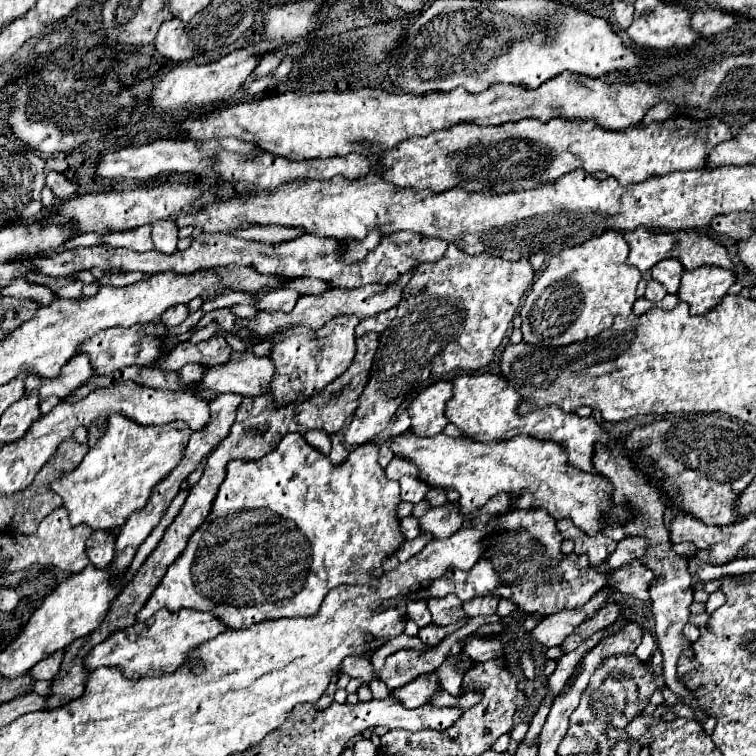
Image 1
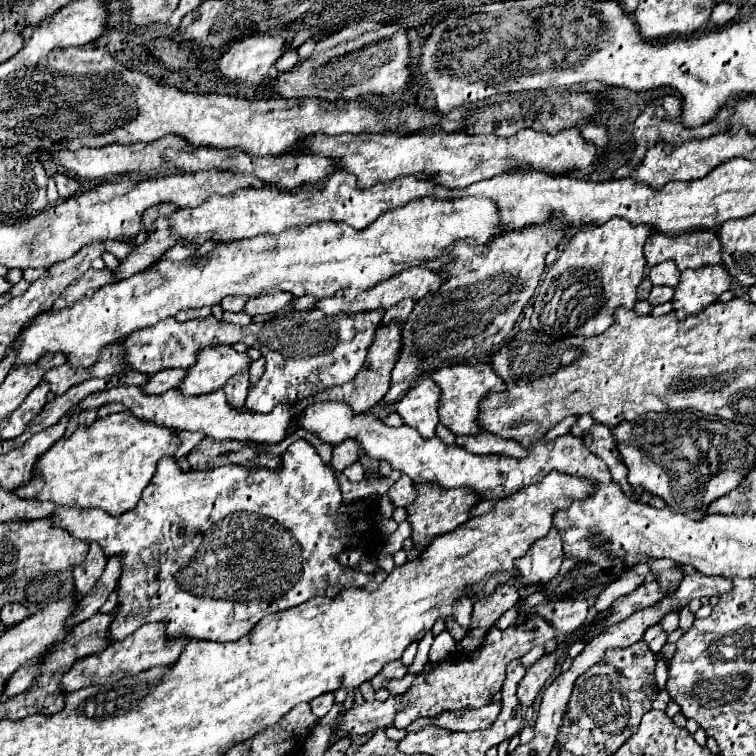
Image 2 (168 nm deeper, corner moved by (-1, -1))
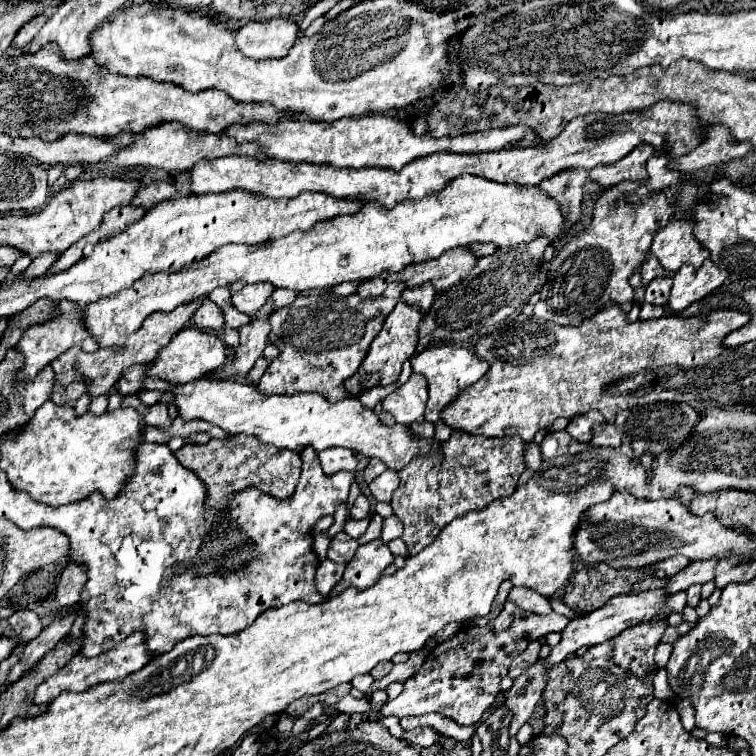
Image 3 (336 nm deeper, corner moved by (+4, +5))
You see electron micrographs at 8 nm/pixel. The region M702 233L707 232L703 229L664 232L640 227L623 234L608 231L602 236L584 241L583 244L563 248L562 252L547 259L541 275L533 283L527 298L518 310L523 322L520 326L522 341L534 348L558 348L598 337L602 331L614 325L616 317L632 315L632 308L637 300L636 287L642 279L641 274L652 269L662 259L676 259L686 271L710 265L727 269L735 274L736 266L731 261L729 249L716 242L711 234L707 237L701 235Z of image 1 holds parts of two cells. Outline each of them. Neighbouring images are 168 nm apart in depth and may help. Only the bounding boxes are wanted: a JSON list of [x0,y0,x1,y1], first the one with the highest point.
[[623,228,736,274],[518,231,642,348]]

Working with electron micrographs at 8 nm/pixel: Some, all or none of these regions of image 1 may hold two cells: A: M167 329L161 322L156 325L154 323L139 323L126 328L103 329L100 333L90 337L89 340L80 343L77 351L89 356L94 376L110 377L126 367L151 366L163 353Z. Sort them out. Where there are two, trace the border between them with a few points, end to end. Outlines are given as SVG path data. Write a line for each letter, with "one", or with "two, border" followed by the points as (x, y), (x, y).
A: one

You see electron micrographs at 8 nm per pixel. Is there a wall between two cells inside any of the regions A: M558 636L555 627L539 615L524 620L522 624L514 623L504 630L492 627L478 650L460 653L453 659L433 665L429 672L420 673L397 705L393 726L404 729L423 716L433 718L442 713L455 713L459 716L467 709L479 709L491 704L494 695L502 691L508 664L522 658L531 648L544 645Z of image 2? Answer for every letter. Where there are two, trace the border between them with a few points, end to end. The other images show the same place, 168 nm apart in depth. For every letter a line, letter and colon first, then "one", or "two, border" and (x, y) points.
A: one

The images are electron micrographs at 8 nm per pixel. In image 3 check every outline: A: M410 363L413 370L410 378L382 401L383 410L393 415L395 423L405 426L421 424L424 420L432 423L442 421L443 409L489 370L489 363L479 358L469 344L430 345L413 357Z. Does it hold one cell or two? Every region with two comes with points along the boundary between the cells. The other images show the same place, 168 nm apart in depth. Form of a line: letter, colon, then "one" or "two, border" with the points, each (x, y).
A: two, border (413, 373), (419, 373), (426, 380), (427, 401), (424, 409), (425, 419)

